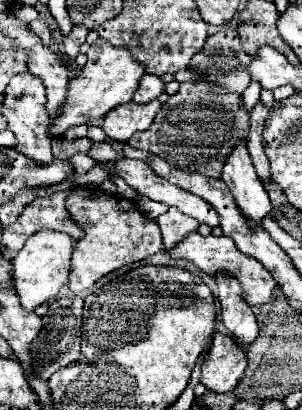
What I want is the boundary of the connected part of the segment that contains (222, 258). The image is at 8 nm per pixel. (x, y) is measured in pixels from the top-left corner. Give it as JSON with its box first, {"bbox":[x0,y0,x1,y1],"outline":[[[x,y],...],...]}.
{"bbox":[170,233,276,305],"outline":[[[190,233],[176,249],[170,249],[172,257],[184,257],[188,261],[192,261],[196,267],[200,267],[202,271],[206,271],[208,275],[214,275],[216,271],[228,271],[230,275],[234,275],[236,279],[240,279],[242,287],[244,287],[244,299],[248,301],[248,305],[264,305],[274,297],[274,289],[276,289],[276,281],[270,275],[270,271],[254,257],[244,255],[230,237],[202,237],[200,233]]]}

